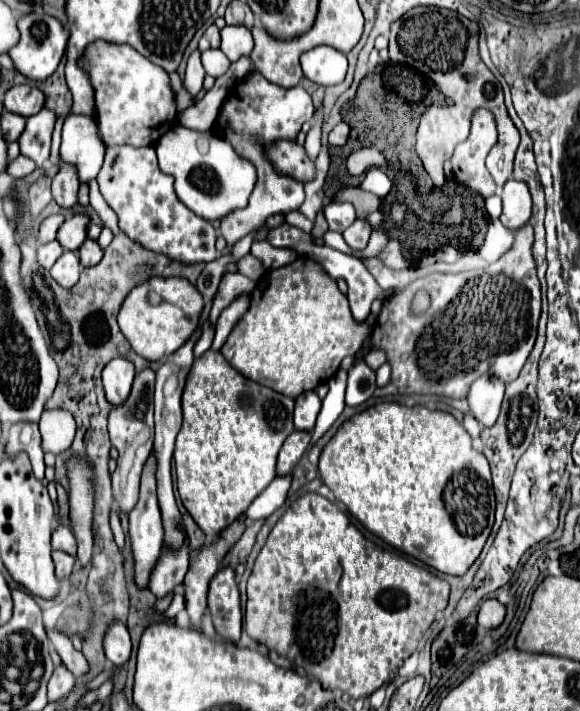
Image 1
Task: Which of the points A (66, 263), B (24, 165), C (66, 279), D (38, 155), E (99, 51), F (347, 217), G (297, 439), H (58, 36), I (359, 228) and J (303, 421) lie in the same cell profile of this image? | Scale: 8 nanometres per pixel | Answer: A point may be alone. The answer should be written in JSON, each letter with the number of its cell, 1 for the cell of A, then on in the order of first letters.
{"A":1,"B":2,"C":1,"D":3,"E":4,"F":5,"G":6,"H":7,"I":8,"J":9}

